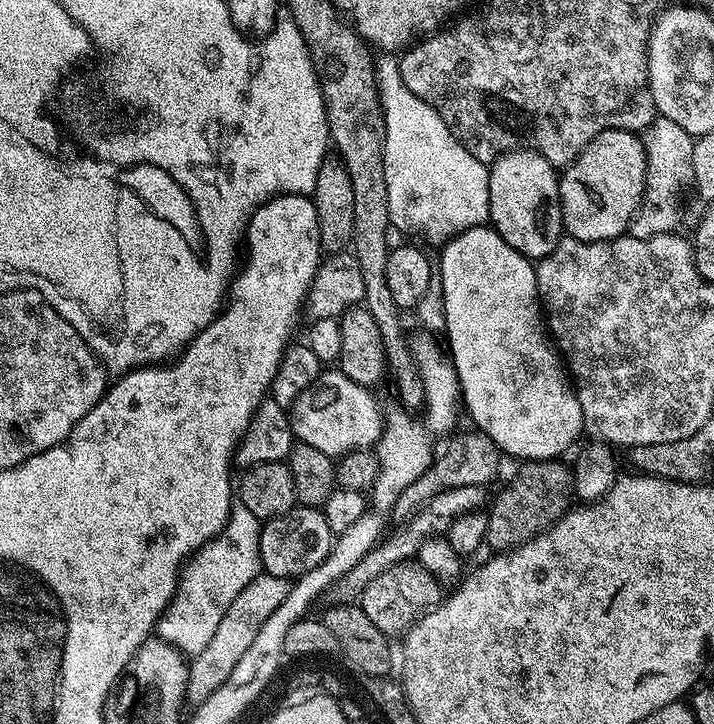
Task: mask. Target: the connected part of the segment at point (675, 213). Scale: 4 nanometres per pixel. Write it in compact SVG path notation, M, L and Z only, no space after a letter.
M657 115L649 128L642 133L644 144L644 194L628 224L627 235L634 238L654 238L675 229L676 219L680 216L680 191L691 185L694 176L694 138L678 122Z

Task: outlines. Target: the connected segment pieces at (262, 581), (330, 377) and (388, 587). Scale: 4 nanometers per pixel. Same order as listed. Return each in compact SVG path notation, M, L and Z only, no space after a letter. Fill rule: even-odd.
M261 571L256 576L234 602L226 610L226 615L222 618L222 623L218 626L218 631L210 637L210 642L206 650L202 650L198 655L191 657L188 667L188 696L193 705L199 705L214 692L218 686L230 678L230 673L234 671L234 666L242 659L242 654L254 643L254 638L258 630L262 630L262 622L286 602L286 596L290 589L290 580L287 576L275 576L266 571Z
M324 370L300 394L290 407L293 437L314 450L333 458L345 456L359 448L371 449L384 430L385 417L380 416L373 393L358 382L350 382L338 370Z
M415 559L405 560L402 564L390 566L386 574L378 574L378 578L374 578L374 582L370 582L370 586L366 586L360 595L358 605L382 632L403 633L444 599L446 592L440 587L441 581L430 570L426 570Z

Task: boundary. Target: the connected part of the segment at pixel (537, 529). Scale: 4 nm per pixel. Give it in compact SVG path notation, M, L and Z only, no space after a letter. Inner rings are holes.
M563 459L529 460L519 465L516 477L508 484L505 492L500 492L487 509L488 529L486 544L492 550L516 548L530 542L542 534L551 524L557 524L565 512L574 504L576 478L571 467L564 465Z

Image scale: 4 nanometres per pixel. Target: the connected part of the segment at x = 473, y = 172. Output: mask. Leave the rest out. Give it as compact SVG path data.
M390 58L384 60L377 69L377 84L384 114L383 173L386 175L389 225L393 229L420 232L438 244L467 229L483 227L489 221L489 167L474 158L454 138L453 132L432 106L406 89L399 63Z

